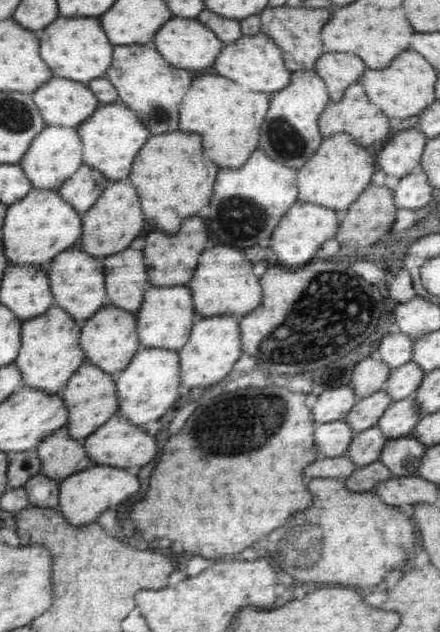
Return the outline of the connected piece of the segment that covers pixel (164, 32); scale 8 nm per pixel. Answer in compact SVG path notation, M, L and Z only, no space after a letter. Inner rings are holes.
M174 16L158 30L150 44L166 62L187 71L202 70L202 68L213 66L216 57L224 47L223 42L212 30L204 26L204 23L198 22L196 19Z

